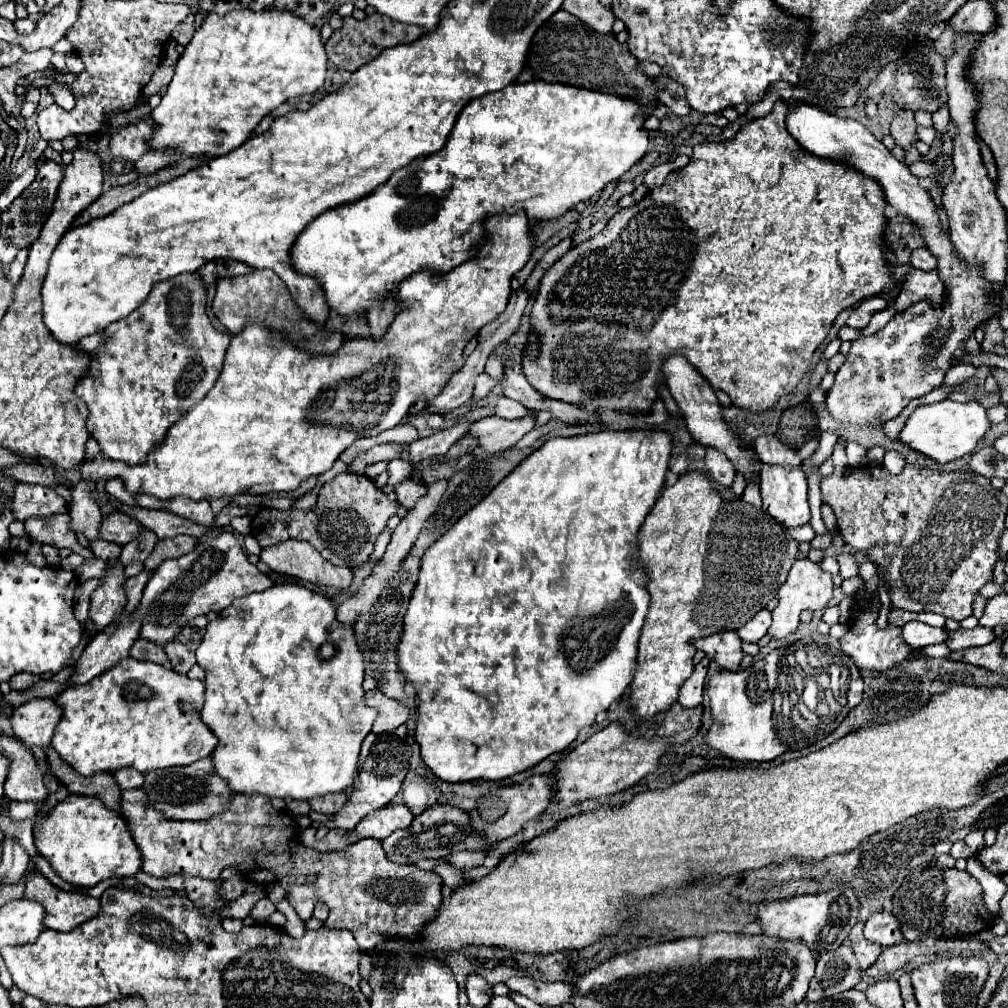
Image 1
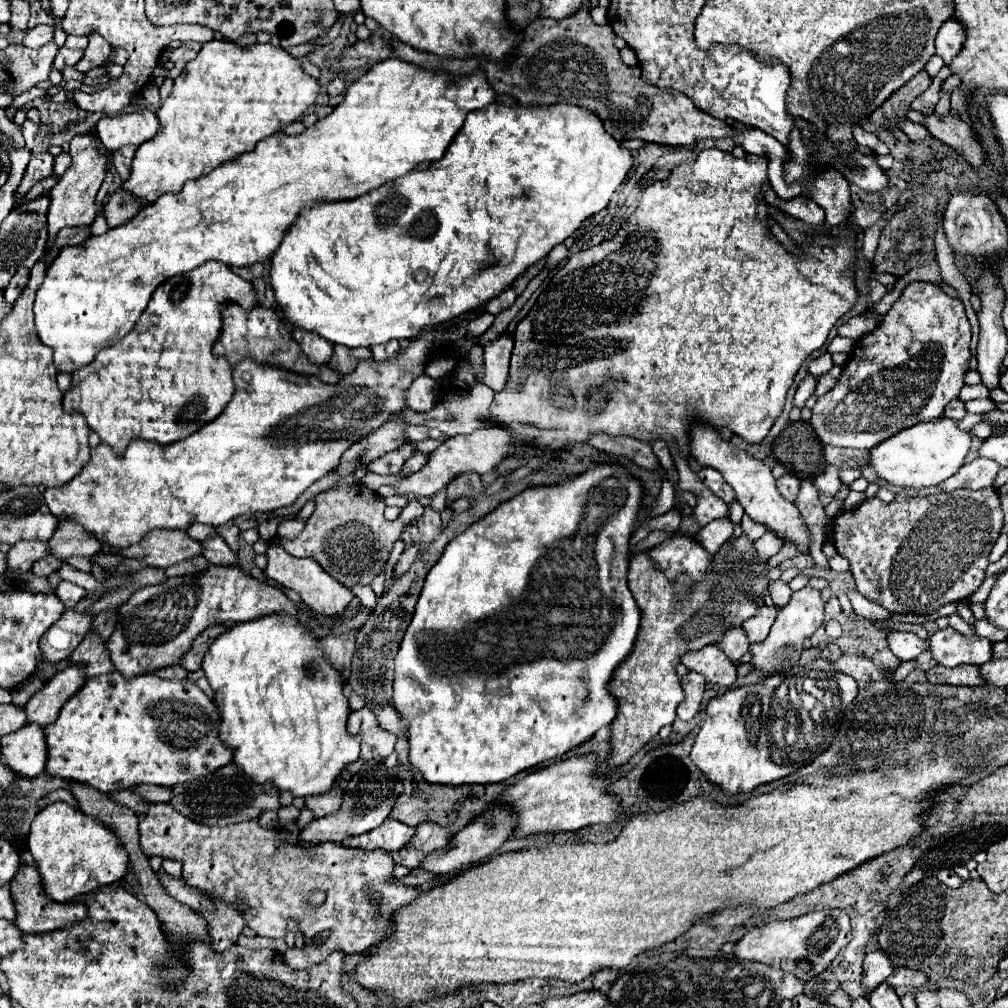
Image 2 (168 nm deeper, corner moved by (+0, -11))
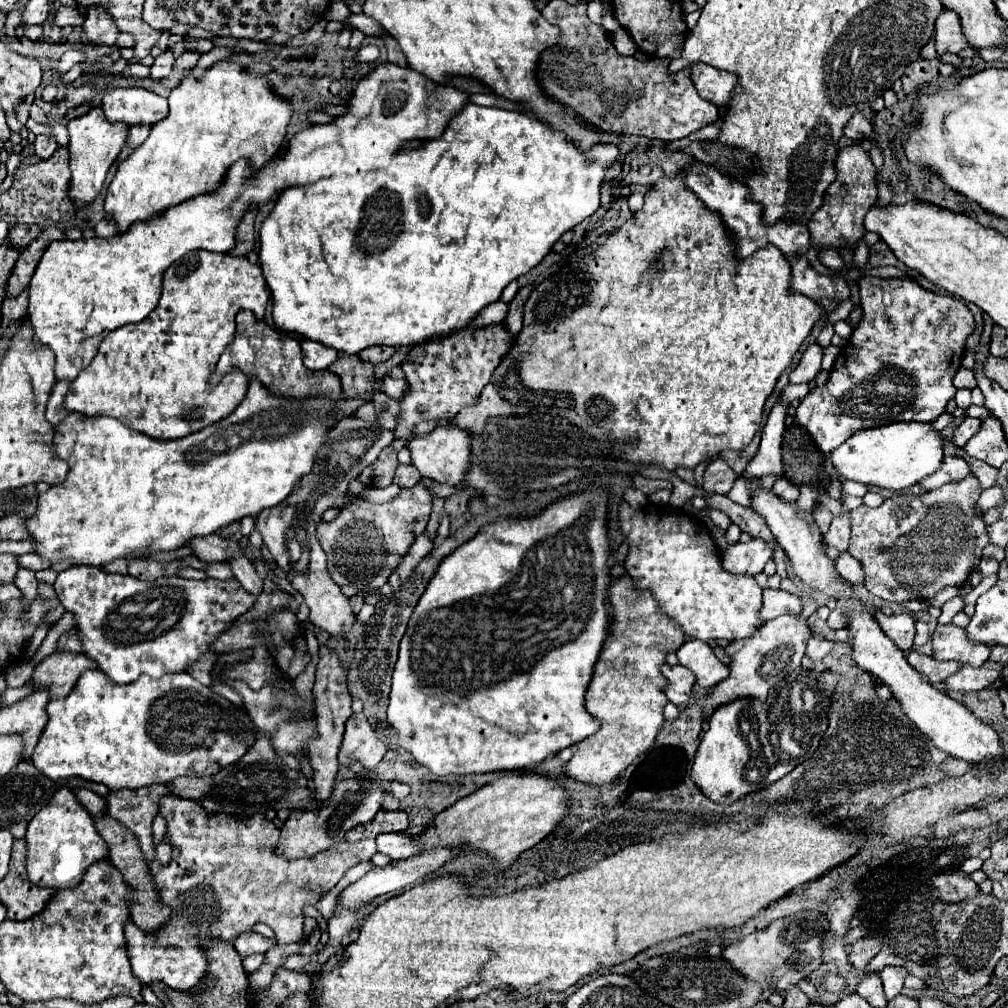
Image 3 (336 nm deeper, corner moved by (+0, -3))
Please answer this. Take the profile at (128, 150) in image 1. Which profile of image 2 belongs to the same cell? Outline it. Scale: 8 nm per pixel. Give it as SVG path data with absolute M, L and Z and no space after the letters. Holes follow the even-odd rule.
M134 112L122 116L106 116L96 124L96 134L106 150L116 152L122 146L140 146L158 132L158 118L154 112Z

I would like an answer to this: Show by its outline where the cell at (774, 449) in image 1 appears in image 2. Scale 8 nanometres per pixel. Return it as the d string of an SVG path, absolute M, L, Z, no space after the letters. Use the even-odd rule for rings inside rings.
M784 474L784 476L780 476L780 478L776 480L776 486L778 486L778 492L780 492L786 500L794 502L794 498L796 498L796 494L798 494L798 488L800 488L800 478L798 478L798 476Z

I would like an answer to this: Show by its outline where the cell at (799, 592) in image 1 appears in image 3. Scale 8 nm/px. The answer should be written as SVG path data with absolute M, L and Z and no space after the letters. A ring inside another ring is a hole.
M782 616L768 620L752 638L748 640L734 640L730 642L724 652L730 658L730 676L722 682L718 682L712 692L706 696L702 704L704 720L718 708L728 702L734 702L734 698L756 698L766 700L768 690L776 686L784 676L788 676L792 670L800 666L800 660L806 650L806 642L810 638L810 626L808 620L802 620L800 616Z

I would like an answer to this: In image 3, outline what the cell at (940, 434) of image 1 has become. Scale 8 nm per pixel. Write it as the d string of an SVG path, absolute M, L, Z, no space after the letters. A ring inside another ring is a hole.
M898 422L856 432L832 452L832 462L842 480L856 480L884 490L904 490L934 474L942 464L942 438L930 424Z

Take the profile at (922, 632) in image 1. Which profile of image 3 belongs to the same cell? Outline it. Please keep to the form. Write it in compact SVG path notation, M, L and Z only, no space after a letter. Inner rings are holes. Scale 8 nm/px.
M876 612L874 614L876 622L880 624L880 628L884 630L884 634L896 642L896 646L904 652L908 652L912 648L912 642L914 642L914 618L910 614L892 614L892 616L886 616L884 612Z

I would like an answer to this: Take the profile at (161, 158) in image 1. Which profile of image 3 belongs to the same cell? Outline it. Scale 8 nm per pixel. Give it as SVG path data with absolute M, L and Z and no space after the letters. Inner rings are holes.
M100 220L100 222L94 226L94 234L96 234L98 238L110 238L110 236L114 236L114 232L116 232L116 228L114 228L114 224L108 222L108 220Z

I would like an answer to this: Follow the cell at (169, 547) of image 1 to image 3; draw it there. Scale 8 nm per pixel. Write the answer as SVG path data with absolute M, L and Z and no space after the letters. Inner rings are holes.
M212 562L212 564L208 564L206 572L208 572L210 578L218 578L218 580L230 580L230 578L234 578L230 564L222 564L222 562Z

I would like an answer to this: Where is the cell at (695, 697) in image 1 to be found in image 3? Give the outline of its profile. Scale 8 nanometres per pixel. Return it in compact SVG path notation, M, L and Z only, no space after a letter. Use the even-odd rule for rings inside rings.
M662 664L660 672L668 682L664 686L664 694L668 696L668 700L674 702L676 706L686 706L692 694L692 686L694 686L692 672L682 666L668 666L668 664Z

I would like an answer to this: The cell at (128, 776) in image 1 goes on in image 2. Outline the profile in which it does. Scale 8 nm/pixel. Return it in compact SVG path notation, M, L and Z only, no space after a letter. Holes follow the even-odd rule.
M132 786L132 792L136 792L138 796L142 796L146 802L168 802L170 798L170 788L162 786Z

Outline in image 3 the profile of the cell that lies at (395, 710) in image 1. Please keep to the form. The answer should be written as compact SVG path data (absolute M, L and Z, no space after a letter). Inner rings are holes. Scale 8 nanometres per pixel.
M352 714L346 722L344 740L340 746L340 764L360 762L364 768L372 770L386 754L388 746L378 738L376 730L368 724L362 714Z

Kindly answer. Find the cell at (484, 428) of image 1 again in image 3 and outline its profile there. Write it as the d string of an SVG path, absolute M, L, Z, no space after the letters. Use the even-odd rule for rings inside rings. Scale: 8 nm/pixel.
M436 426L434 432L426 436L412 436L406 448L410 450L412 466L416 466L424 478L428 476L440 484L452 486L458 486L462 482L470 456L470 434L466 430L458 430L458 426Z

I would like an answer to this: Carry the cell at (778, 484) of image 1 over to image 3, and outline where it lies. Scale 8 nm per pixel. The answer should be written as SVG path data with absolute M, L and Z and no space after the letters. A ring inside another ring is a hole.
M752 538L748 544L732 544L722 552L722 568L730 574L756 576L764 564L772 558L772 550L760 538Z

